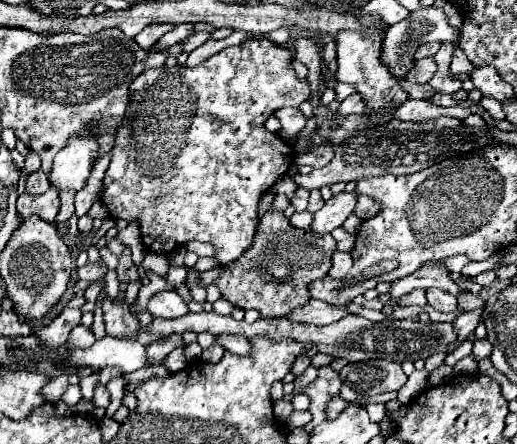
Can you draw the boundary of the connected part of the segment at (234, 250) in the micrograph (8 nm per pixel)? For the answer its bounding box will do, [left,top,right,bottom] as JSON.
[101,37,311,265]

